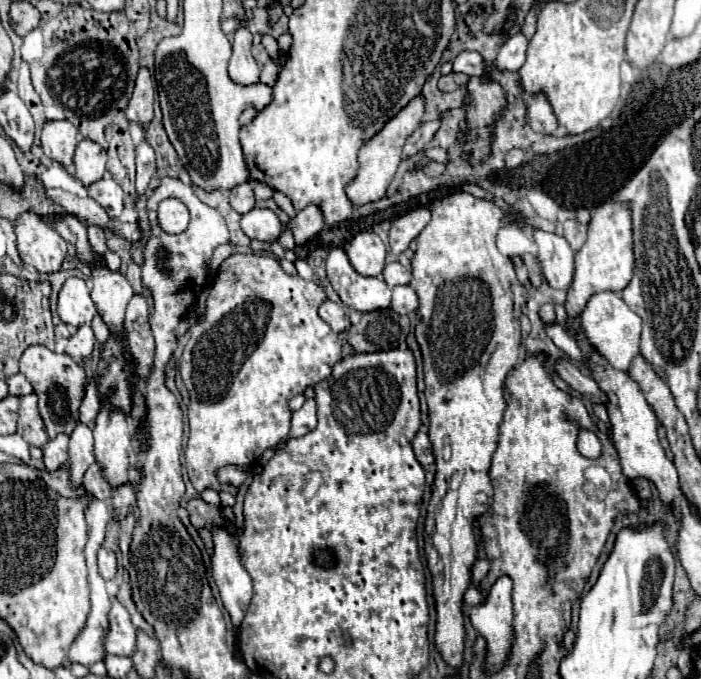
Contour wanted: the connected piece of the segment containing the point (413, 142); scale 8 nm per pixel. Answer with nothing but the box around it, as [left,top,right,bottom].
[404,114,444,158]

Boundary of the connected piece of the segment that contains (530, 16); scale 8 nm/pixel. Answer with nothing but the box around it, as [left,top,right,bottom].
[520,4,538,38]

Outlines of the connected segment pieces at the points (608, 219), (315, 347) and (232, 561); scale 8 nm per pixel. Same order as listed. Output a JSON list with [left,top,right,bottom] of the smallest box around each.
[[564,202,634,316],[174,252,342,496],[212,528,252,628]]

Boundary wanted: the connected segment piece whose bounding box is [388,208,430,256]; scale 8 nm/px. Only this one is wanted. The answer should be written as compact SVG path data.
M416 208L408 214L394 220L390 228L390 250L398 256L404 250L408 250L410 242L424 230L424 226L430 222L430 210L428 208Z

